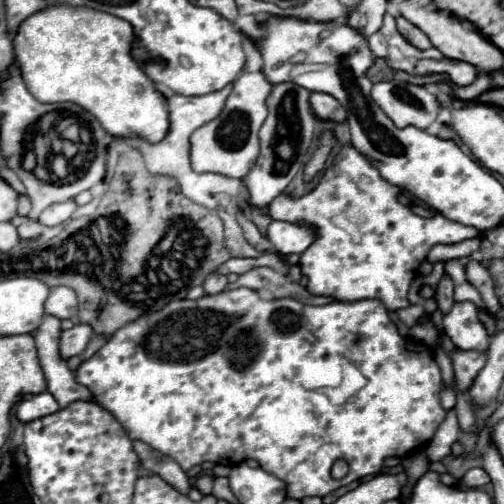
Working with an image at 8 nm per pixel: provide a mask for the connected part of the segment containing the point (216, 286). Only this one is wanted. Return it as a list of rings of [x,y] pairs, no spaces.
[[[212,273],[212,275],[208,275],[208,279],[204,281],[202,287],[204,287],[204,293],[206,293],[206,295],[216,295],[216,293],[224,291],[226,285],[228,285],[228,281],[226,281],[224,275],[216,275],[216,273]]]

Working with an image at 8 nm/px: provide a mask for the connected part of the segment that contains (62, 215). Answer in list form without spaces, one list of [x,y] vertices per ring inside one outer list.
[[[68,201],[68,203],[56,203],[52,207],[48,207],[42,215],[40,215],[40,223],[46,227],[56,227],[62,225],[64,221],[68,221],[72,217],[72,213],[76,211],[76,203]]]

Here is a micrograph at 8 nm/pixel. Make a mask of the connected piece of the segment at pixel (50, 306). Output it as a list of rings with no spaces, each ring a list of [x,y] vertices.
[[[52,287],[44,309],[56,319],[76,319],[78,297],[70,287]]]

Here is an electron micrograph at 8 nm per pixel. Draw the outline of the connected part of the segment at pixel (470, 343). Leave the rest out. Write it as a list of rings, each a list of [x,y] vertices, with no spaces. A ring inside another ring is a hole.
[[[468,301],[454,303],[452,311],[444,317],[444,333],[458,349],[464,351],[486,351],[490,343],[484,325],[478,321],[478,309]]]

